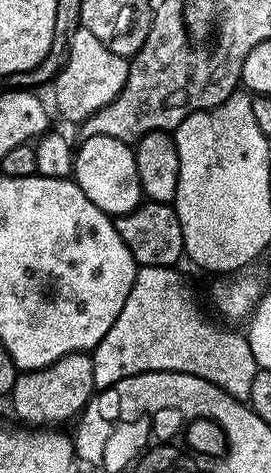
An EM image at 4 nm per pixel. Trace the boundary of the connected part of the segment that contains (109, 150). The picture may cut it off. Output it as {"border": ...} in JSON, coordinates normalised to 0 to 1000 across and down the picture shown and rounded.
{"border":[[[332,288],[292,304],[299,309],[284,307],[273,317],[266,368],[288,397],[317,406],[325,421],[376,450],[402,457],[450,455],[520,433],[502,319],[476,302],[421,296],[421,288]]]}

